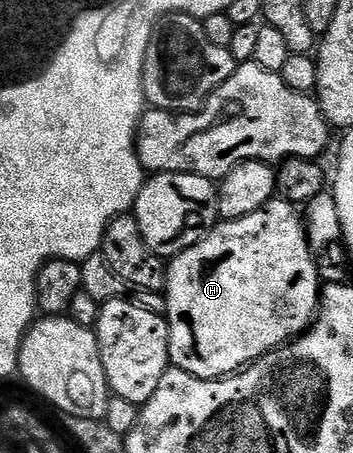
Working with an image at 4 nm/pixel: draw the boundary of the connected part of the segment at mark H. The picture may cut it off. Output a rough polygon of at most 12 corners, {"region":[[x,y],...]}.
{"region":[[274,197],[168,260],[170,364],[236,375],[309,330],[303,215]]}

